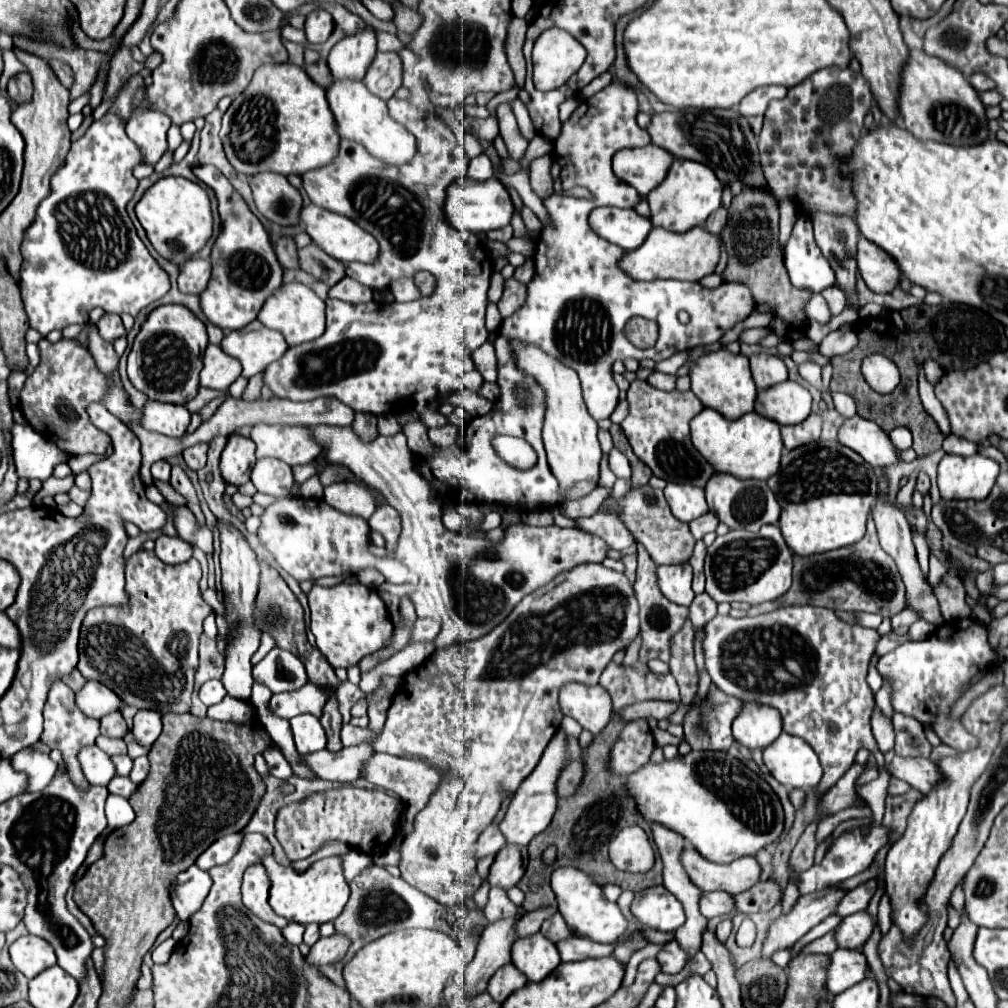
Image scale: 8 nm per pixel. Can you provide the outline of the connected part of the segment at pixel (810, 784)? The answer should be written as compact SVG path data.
M786 732L764 750L764 764L786 788L812 790L824 774L816 752L802 738Z

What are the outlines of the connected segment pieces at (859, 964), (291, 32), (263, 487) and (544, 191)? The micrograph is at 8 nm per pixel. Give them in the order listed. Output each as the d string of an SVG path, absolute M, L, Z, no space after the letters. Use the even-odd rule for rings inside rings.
M838 948L828 958L830 962L826 968L826 990L830 996L836 996L864 980L866 956L860 950Z
M286 24L286 26L282 28L282 36L284 36L286 40L290 40L290 42L296 42L296 44L306 44L306 42L308 42L308 40L306 40L306 32L304 32L304 30L298 30L298 28L290 26L290 24Z
M262 458L254 464L250 474L252 484L258 492L270 494L270 496L290 496L294 486L292 468L276 458Z
M550 154L542 156L542 158L536 158L532 164L530 164L530 184L532 184L532 190L544 200L548 198L554 190L552 190L552 176L550 176L550 164L552 164L552 158Z

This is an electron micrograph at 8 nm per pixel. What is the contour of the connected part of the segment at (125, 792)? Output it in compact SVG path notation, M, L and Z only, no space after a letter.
M114 776L110 782L108 782L108 792L110 794L120 794L120 796L124 796L124 798L130 798L130 794L138 788L136 784L132 784L130 782L130 778L126 778L126 776Z

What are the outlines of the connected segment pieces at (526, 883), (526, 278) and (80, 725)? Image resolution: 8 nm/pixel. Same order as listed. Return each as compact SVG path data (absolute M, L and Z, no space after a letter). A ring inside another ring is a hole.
M614 720L600 734L594 736L592 744L584 750L584 754L580 758L584 762L584 778L582 778L578 790L570 798L560 798L550 826L528 844L530 862L528 862L524 878L518 882L518 888L526 894L526 900L522 904L522 908L526 912L538 910L542 906L554 906L554 892L550 888L550 874L554 872L554 868L560 866L560 858L564 854L566 854L566 864L572 864L574 868L586 872L600 886L618 884L620 888L640 892L640 890L646 890L650 886L662 884L662 860L658 856L658 850L656 850L656 862L654 862L652 870L648 870L644 874L622 872L608 858L608 844L610 844L612 836L618 834L622 828L640 826L646 830L646 834L652 834L650 824L642 816L638 816L634 800L630 800L630 796L626 792L624 778L608 774L608 756L606 754L610 752L612 744L616 742L622 726L624 726L624 722ZM548 846L556 846L558 856L556 856L554 864L544 864L544 860L542 860L542 854Z
M528 258L526 259L525 263L522 266L515 269L513 276L519 282L527 285L529 281L532 280L534 272L535 272L534 261L533 259Z
M56 680L50 688L50 694L48 694L48 700L46 700L46 706L44 706L44 732L42 732L42 742L46 742L50 748L58 748L62 752L62 758L64 762L68 764L68 770L70 770L70 778L76 786L80 788L86 788L88 782L80 770L80 764L76 760L76 754L82 746L86 744L94 744L94 740L100 736L100 728L98 728L98 720L94 718L88 718L84 716L76 704L74 704L74 692L62 682L62 680Z

